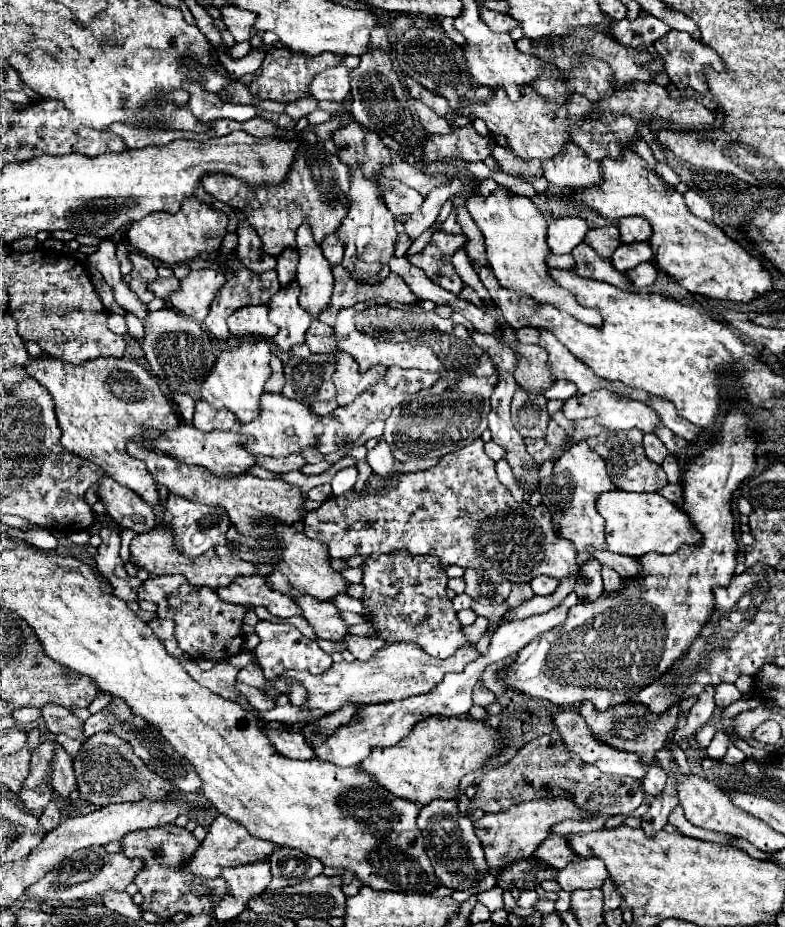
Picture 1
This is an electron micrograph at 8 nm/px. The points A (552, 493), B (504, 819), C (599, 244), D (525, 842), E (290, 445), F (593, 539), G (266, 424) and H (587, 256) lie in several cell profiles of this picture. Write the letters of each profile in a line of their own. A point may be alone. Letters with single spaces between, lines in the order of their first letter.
A F
B D
C
E G
H

